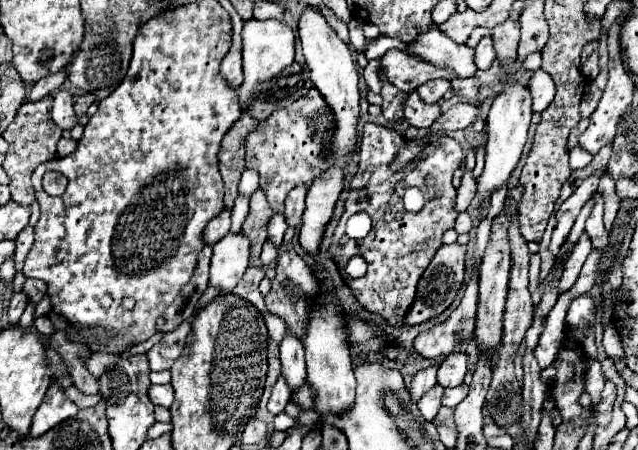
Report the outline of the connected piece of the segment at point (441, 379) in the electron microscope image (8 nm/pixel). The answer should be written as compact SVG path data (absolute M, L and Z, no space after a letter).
M451 353L439 363L437 369L437 383L443 387L457 387L463 383L467 373L467 357L465 353Z

